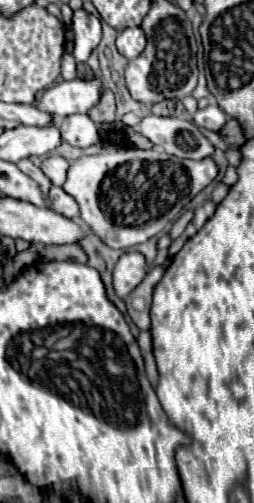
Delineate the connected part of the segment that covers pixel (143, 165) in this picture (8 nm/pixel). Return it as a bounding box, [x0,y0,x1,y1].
[63,148,219,248]

